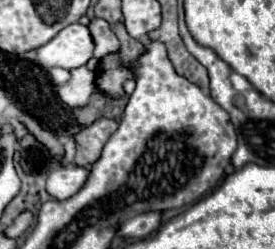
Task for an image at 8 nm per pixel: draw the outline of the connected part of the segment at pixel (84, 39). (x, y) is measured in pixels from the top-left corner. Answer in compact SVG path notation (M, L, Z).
M73 23L61 29L51 41L37 47L37 59L45 69L63 67L75 69L85 65L93 57L91 33L85 25Z

